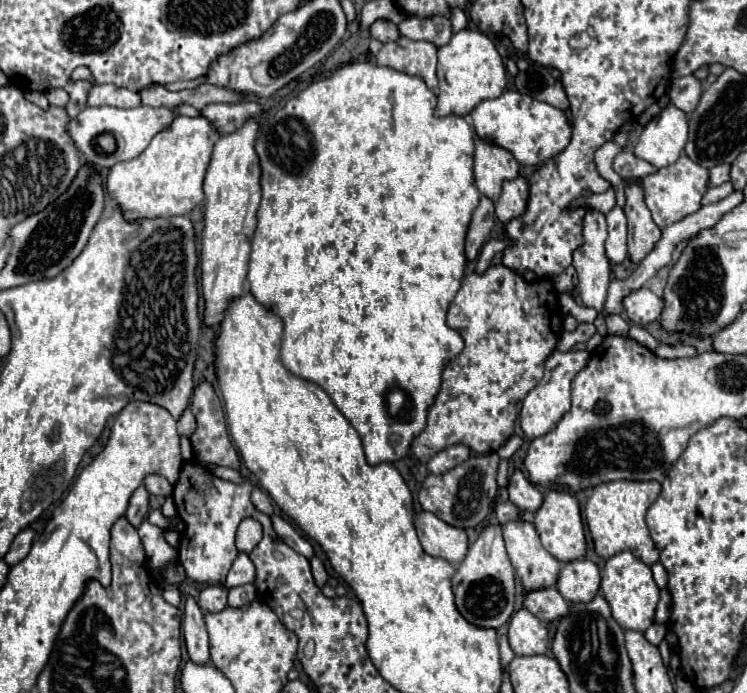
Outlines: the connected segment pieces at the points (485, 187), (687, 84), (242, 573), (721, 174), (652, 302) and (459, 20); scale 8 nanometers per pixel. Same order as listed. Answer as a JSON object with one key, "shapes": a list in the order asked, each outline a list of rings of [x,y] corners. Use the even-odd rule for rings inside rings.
{"shapes":[[[[476,137],[474,143],[476,143],[474,151],[476,187],[482,195],[496,201],[502,191],[502,183],[518,177],[518,161],[510,151],[490,143],[488,139]]],[[[692,75],[672,79],[670,89],[668,89],[672,105],[676,105],[684,113],[692,113],[692,109],[696,109],[700,101],[700,93],[702,93],[702,85]]],[[[240,553],[228,573],[228,579],[226,579],[226,587],[232,589],[232,587],[238,587],[238,585],[246,585],[246,583],[254,583],[256,579],[256,567],[252,563],[252,559],[248,557],[248,553]]],[[[716,165],[710,169],[710,185],[716,187],[716,185],[722,185],[730,181],[730,165]]],[[[642,287],[624,299],[624,309],[632,323],[646,325],[646,323],[654,323],[660,317],[664,309],[664,301],[658,299],[650,289]]],[[[450,9],[450,23],[452,23],[452,29],[454,29],[454,33],[458,33],[458,31],[462,31],[464,27],[466,27],[466,23],[468,23],[468,19],[466,19],[466,15],[462,13],[462,9]]]]}

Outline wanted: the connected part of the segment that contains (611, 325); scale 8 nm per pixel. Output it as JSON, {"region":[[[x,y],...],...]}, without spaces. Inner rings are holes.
{"region":[[[612,315],[606,319],[606,327],[610,335],[628,335],[630,325],[620,317],[620,315]]]}

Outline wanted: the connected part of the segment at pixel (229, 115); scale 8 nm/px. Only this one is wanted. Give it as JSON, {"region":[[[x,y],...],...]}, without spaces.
{"region":[[[212,103],[202,109],[202,115],[222,135],[236,131],[248,117],[256,117],[260,113],[262,109],[258,103]]]}

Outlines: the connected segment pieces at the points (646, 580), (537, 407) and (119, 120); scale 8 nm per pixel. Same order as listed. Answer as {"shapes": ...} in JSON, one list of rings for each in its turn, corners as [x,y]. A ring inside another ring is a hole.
{"shapes":[[[[630,551],[616,553],[610,557],[602,569],[602,595],[612,607],[614,619],[622,625],[622,629],[646,631],[654,623],[654,611],[658,605],[658,585],[652,579],[652,571]]],[[[584,349],[584,351],[566,351],[566,353],[554,351],[546,359],[544,377],[526,395],[526,399],[524,399],[522,409],[520,409],[519,413],[522,431],[524,431],[524,435],[528,439],[536,439],[536,437],[548,433],[550,429],[556,427],[556,423],[560,421],[560,417],[564,413],[568,413],[568,409],[570,409],[570,383],[572,383],[572,377],[576,377],[576,373],[580,373],[580,369],[584,369],[584,365],[588,363],[588,357],[590,357],[590,353]]],[[[86,107],[78,117],[74,117],[68,125],[70,137],[74,139],[76,147],[82,151],[82,155],[92,161],[96,167],[100,169],[110,169],[112,165],[120,163],[120,161],[128,161],[138,157],[148,143],[152,141],[152,137],[164,129],[168,129],[168,125],[172,125],[172,121],[178,117],[176,111],[168,109],[168,107],[134,107],[134,109],[118,109],[118,107]],[[102,133],[110,133],[114,135],[118,149],[114,155],[102,153],[102,149],[96,145],[96,137]]]]}

